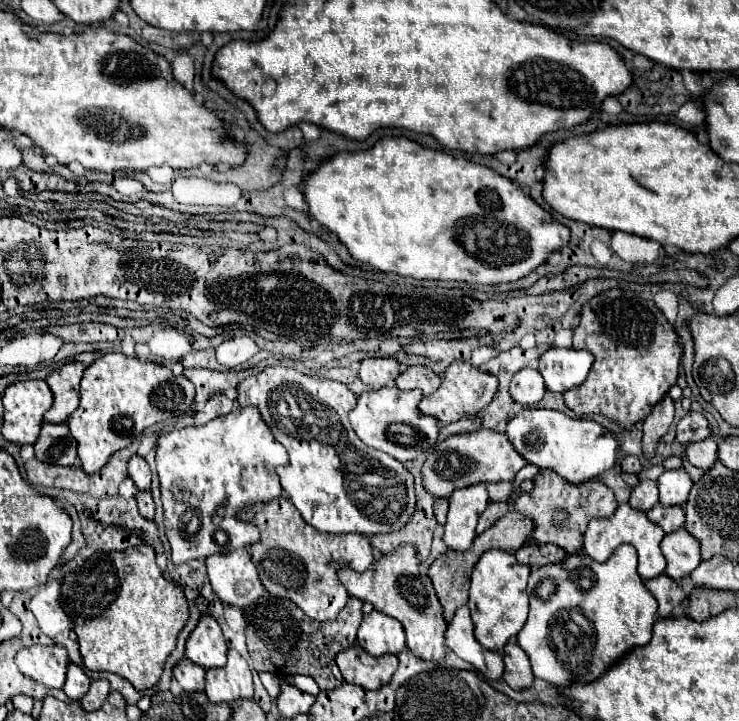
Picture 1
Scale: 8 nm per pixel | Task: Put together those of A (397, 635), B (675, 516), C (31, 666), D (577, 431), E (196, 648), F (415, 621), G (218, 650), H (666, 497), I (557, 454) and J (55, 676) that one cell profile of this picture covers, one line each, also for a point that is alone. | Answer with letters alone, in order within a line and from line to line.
A
B
C J
D I
E G
F
H

